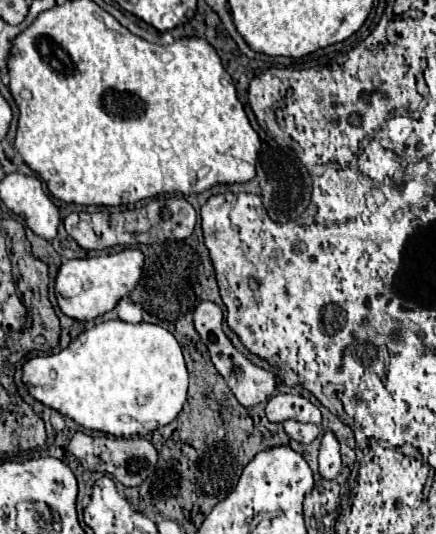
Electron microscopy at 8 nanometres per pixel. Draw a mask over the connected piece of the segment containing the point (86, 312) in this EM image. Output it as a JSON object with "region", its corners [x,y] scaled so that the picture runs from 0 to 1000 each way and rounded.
{"region":[[[284,466],[275,474],[147,489],[133,500],[133,515],[124,522],[124,549],[138,582],[179,601],[206,601],[248,586],[284,552],[312,537],[326,515],[326,493],[330,478],[317,466]]]}

